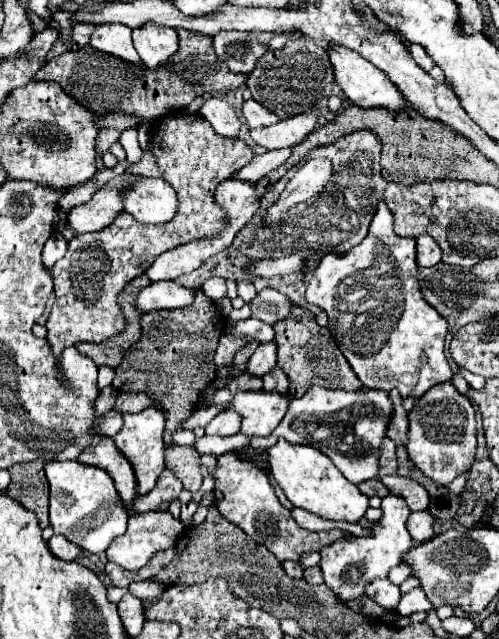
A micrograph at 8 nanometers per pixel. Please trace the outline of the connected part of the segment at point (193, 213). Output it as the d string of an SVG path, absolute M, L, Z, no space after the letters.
M174 108L152 122L150 152L162 172L162 178L178 194L178 212L164 224L140 224L128 212L120 212L112 224L94 234L78 234L68 242L64 258L52 268L54 306L46 322L48 342L54 354L76 342L102 342L124 326L124 318L116 298L132 278L144 274L148 266L166 250L196 238L214 236L222 230L224 212L212 202L216 186L250 164L254 152L240 138L218 136L200 114L188 114Z

